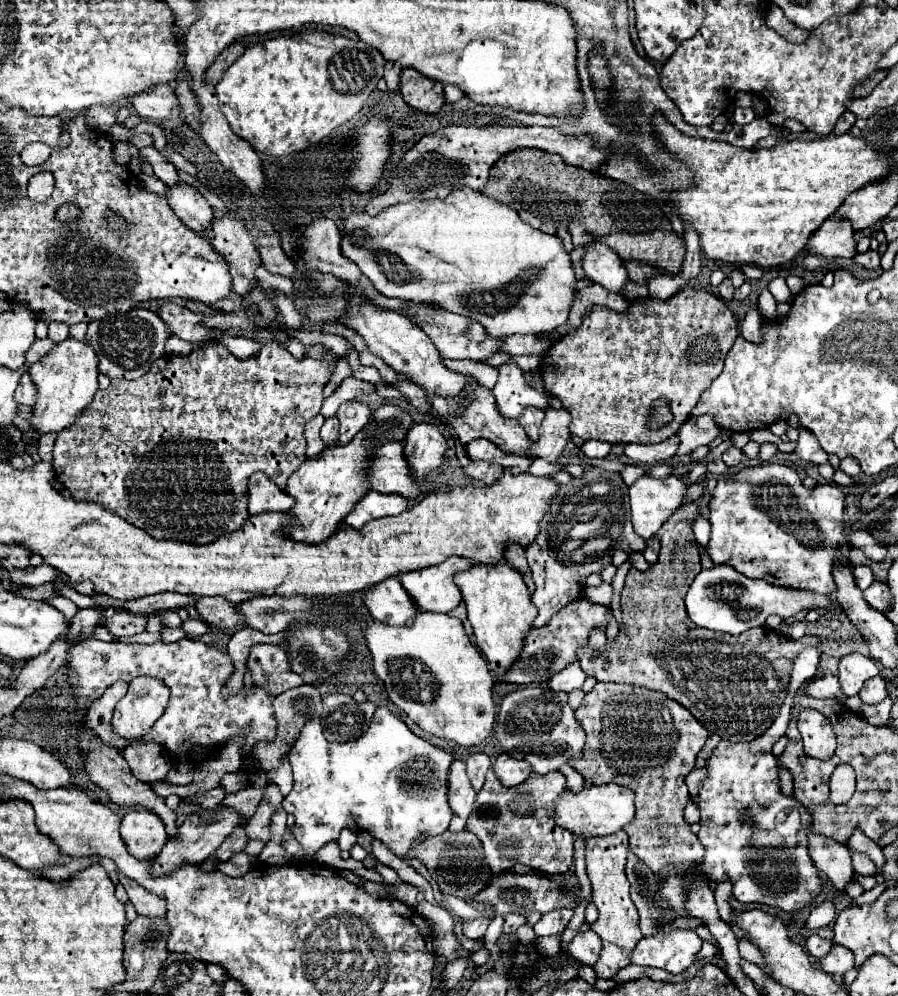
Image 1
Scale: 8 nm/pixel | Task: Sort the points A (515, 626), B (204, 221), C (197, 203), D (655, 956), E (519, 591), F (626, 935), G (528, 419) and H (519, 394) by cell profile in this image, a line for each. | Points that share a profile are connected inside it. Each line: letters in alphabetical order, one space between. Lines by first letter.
A E
B C
D
F
G
H

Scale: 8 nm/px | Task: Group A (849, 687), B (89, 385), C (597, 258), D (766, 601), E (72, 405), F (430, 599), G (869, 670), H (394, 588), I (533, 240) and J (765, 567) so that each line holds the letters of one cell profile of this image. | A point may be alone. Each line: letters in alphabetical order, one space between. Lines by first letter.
A G
B E
C
D
F
H
I
J

